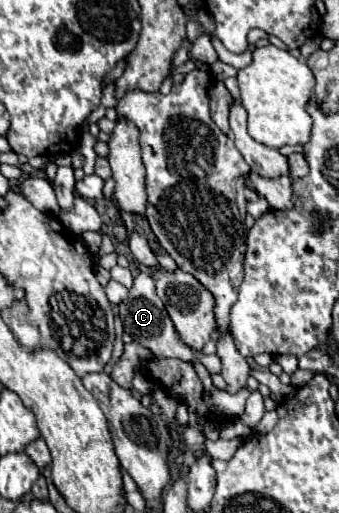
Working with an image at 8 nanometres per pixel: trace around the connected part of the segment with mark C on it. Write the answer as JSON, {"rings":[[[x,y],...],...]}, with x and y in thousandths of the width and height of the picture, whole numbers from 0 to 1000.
{"rings":[[[416,528],[410,540],[392,548],[392,559],[381,563],[381,579],[351,595],[357,602],[357,626],[363,626],[363,641],[369,649],[381,649],[410,673],[445,680],[445,688],[457,688],[457,696],[469,700],[493,700],[493,696],[516,696],[528,704],[593,704],[617,727],[652,725],[652,704],[640,692],[599,692],[599,688],[575,688],[569,680],[546,676],[528,665],[528,653],[510,641],[510,630],[481,598],[481,587],[469,583],[469,575],[457,571],[457,548],[440,532]]]}

